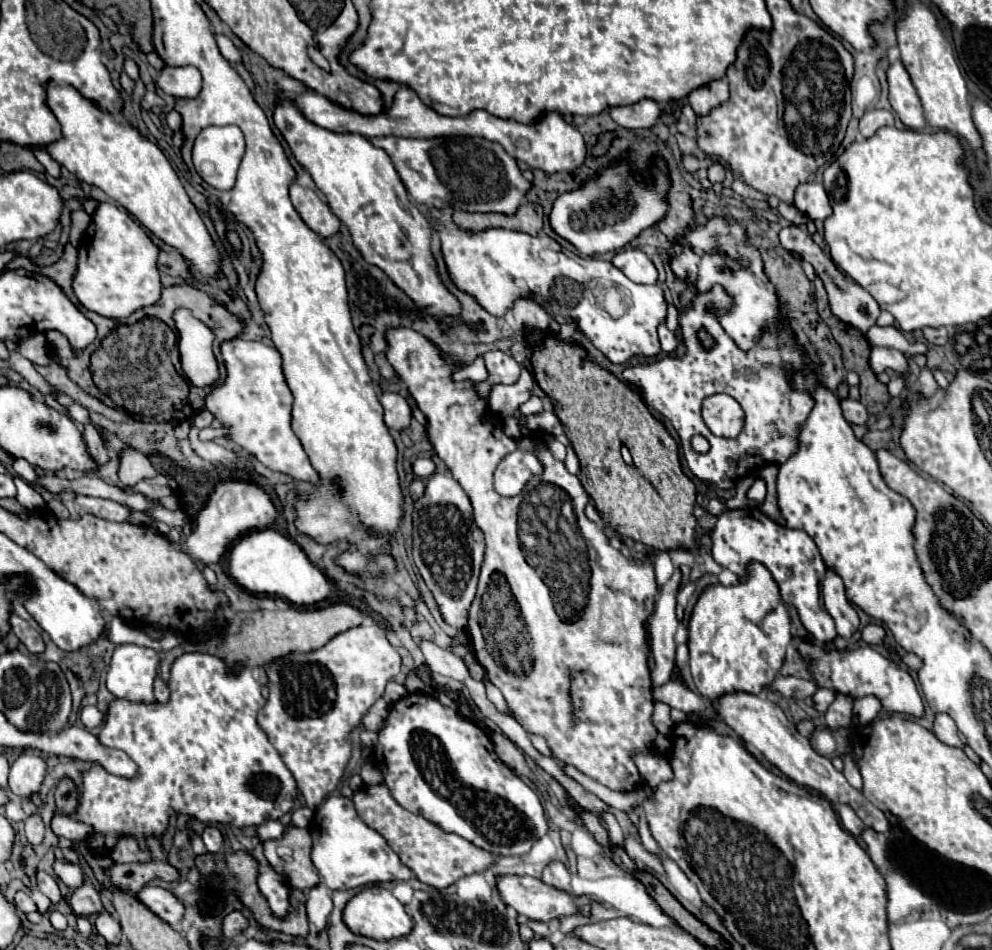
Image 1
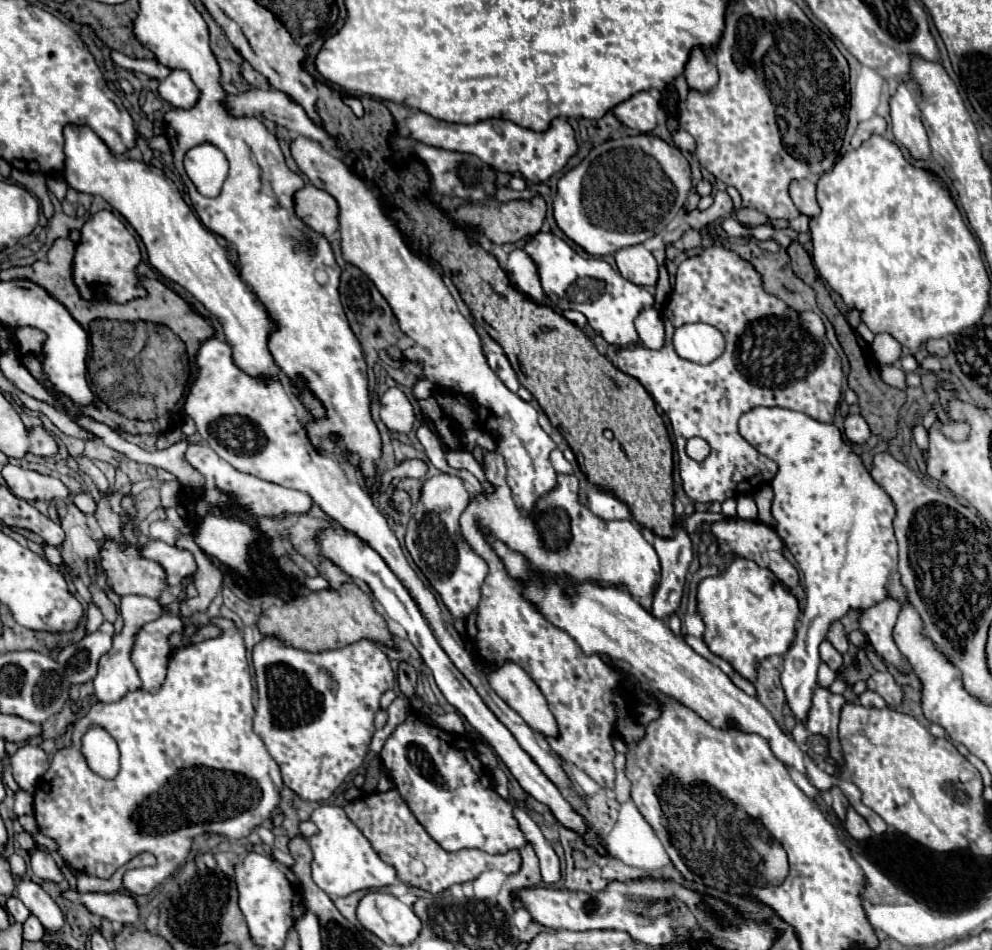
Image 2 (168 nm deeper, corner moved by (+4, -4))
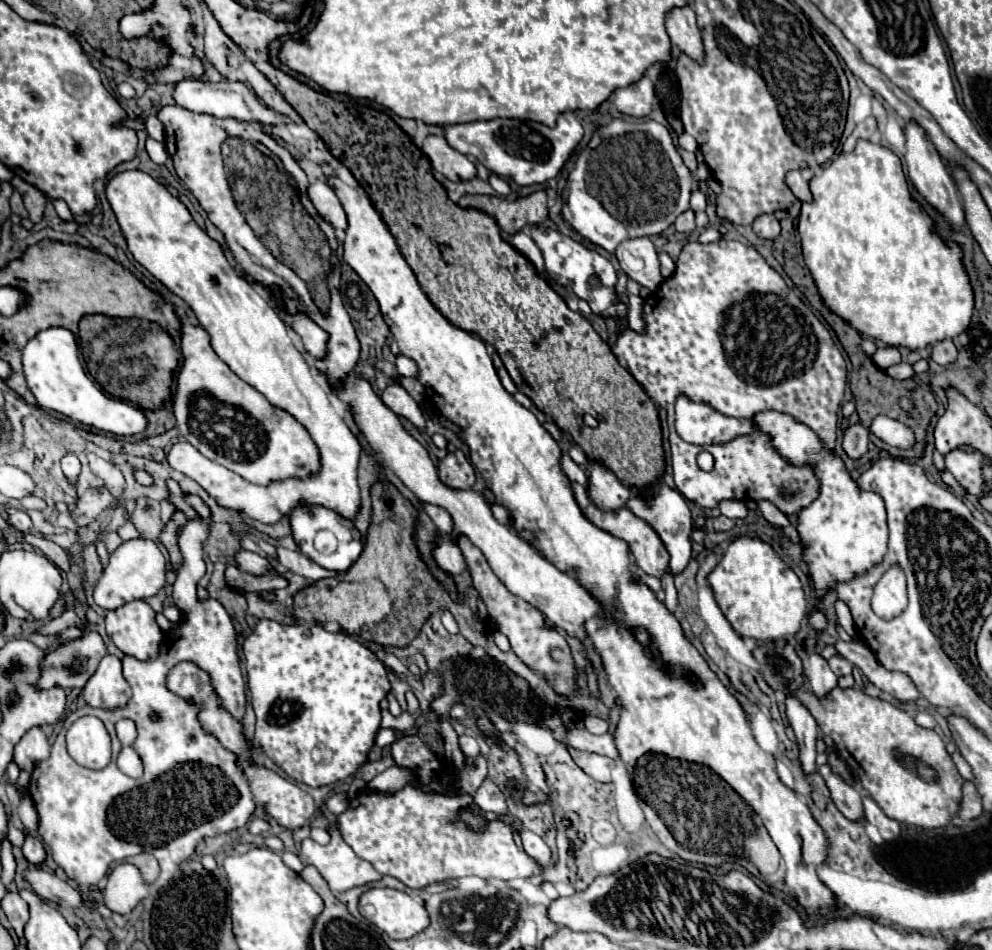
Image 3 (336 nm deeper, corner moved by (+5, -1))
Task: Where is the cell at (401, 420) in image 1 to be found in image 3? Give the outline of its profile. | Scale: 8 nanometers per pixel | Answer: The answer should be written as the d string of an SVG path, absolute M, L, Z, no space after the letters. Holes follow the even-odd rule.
M392 384L386 386L382 392L382 402L396 414L396 416L404 416L406 420L410 420L416 428L424 430L424 416L416 404L416 400L400 386L400 384Z

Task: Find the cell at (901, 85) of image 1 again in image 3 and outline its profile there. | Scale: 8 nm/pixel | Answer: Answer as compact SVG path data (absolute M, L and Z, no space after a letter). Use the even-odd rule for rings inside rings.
M908 120L904 126L904 138L906 138L906 164L908 164L908 176L912 180L912 184L916 186L916 190L940 212L944 212L944 216L952 222L954 228L960 228L964 224L964 210L960 206L960 198L956 192L956 186L952 182L952 178L948 176L948 170L940 158L940 154L936 152L936 148L932 148L932 142L928 140L928 136L924 136L924 128L920 128L914 120Z

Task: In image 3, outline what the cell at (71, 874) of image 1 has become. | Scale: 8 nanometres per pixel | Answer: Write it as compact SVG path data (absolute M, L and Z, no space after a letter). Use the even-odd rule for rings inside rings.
M26 836L26 842L22 846L22 852L24 852L24 858L34 864L34 866L42 866L46 862L46 850L44 850L44 844L40 840L40 836Z

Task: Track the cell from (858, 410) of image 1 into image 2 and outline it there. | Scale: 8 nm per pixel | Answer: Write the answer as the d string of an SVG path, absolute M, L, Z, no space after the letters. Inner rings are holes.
M849 415L845 419L845 437L849 443L857 445L863 445L871 437L869 425L865 423L865 419L861 419L861 415Z

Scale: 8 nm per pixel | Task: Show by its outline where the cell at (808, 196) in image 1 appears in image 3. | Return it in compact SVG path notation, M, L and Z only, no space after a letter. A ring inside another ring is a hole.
M792 170L786 174L786 184L800 202L812 202L812 194L808 188L808 174Z

